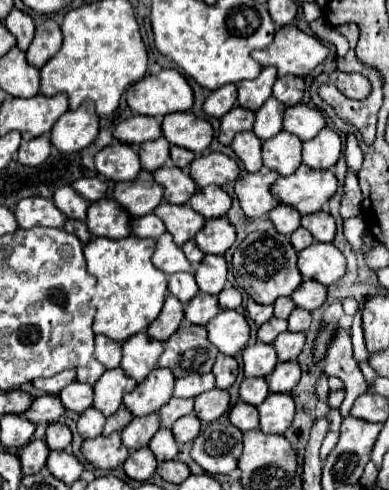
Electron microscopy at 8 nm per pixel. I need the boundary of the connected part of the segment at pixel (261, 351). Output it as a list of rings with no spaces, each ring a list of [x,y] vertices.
[[[256,342],[244,350],[244,374],[246,376],[268,376],[278,364],[278,356],[272,344]]]

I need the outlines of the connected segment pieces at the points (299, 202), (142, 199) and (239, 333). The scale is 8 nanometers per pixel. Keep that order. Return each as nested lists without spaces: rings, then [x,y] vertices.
[[[302,164],[294,174],[280,176],[272,184],[272,194],[278,202],[296,208],[300,214],[314,214],[334,196],[336,188],[334,172],[314,170]]]
[[[142,170],[132,182],[118,182],[114,186],[114,198],[130,216],[144,216],[162,202],[162,188],[154,182],[148,170]]]
[[[220,310],[218,316],[208,322],[206,330],[210,342],[226,356],[234,356],[244,350],[250,338],[248,320],[236,310]]]

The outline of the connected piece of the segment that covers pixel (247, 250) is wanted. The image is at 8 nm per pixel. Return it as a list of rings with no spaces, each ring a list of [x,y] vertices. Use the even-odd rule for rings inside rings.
[[[278,232],[248,234],[234,252],[232,270],[238,286],[258,304],[274,304],[276,298],[290,296],[302,282],[302,274],[296,266],[296,250],[290,244],[290,236]]]

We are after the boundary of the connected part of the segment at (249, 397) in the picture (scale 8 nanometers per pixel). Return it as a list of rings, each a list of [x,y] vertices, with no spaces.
[[[244,378],[244,382],[240,384],[240,398],[248,404],[262,404],[266,400],[266,396],[270,394],[268,390],[268,382],[264,378]]]

